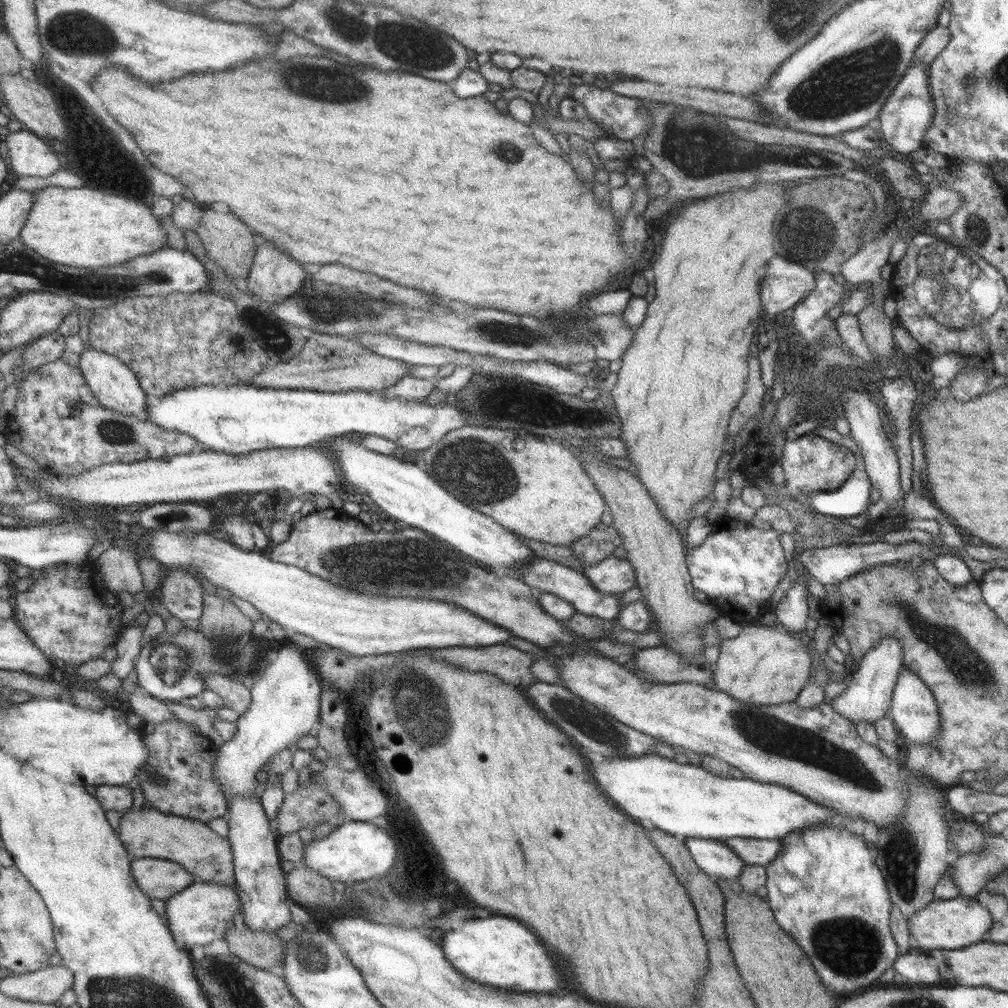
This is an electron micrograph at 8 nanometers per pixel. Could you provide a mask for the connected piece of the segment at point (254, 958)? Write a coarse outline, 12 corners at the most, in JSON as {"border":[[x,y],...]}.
{"border":[[231,923],[223,939],[251,966],[281,973],[287,944],[275,932]]}

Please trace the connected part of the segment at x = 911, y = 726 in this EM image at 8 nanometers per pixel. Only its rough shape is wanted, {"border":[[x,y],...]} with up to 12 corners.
{"border":[[899,671],[888,716],[900,742],[930,744],[939,709],[917,674]]}

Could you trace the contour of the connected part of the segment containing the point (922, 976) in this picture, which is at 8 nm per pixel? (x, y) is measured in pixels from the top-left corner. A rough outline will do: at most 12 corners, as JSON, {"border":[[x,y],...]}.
{"border":[[912,950],[892,964],[907,984],[933,984],[939,980],[927,954]]}

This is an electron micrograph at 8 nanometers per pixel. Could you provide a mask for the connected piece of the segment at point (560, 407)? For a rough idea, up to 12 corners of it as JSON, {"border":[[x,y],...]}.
{"border":[[475,373],[457,406],[475,424],[569,444],[618,438],[612,396],[594,400]]}

